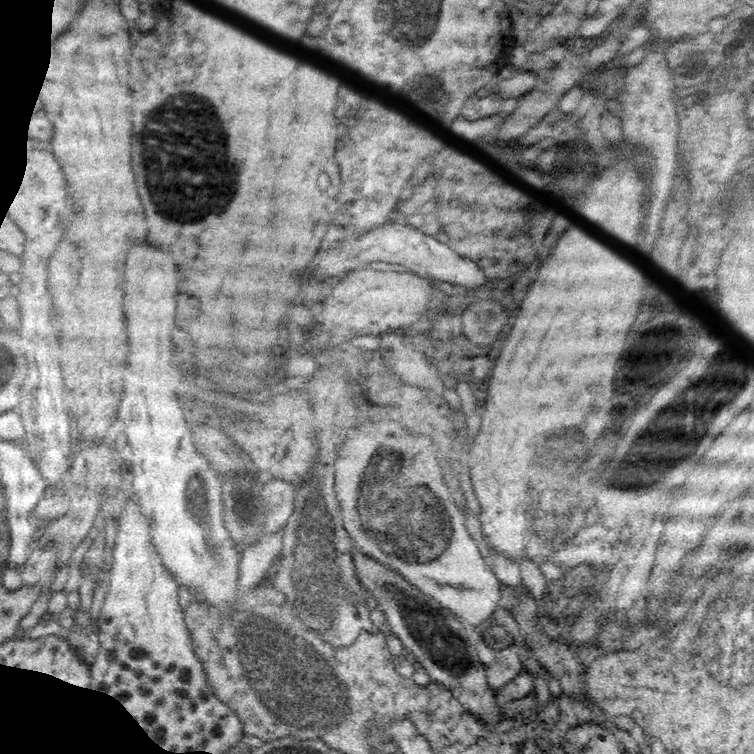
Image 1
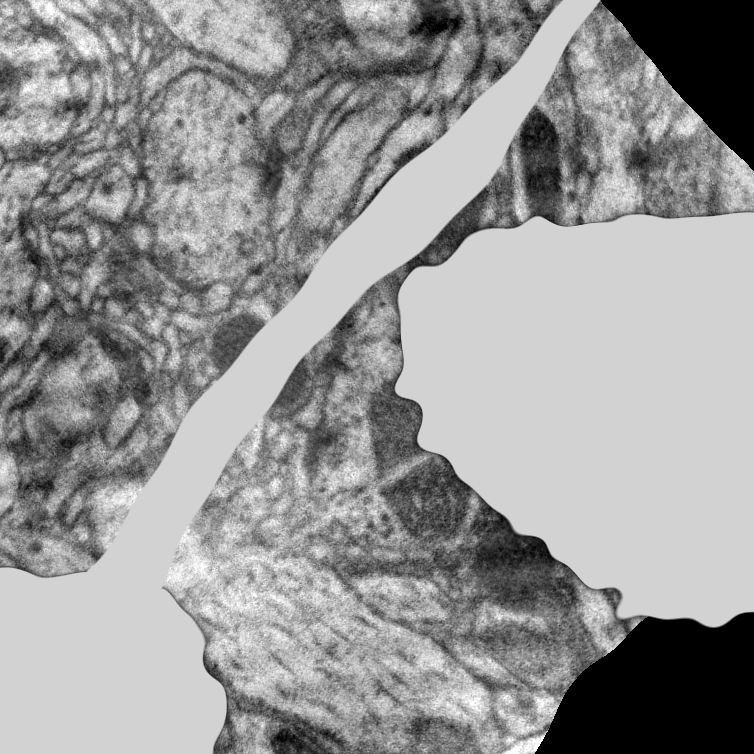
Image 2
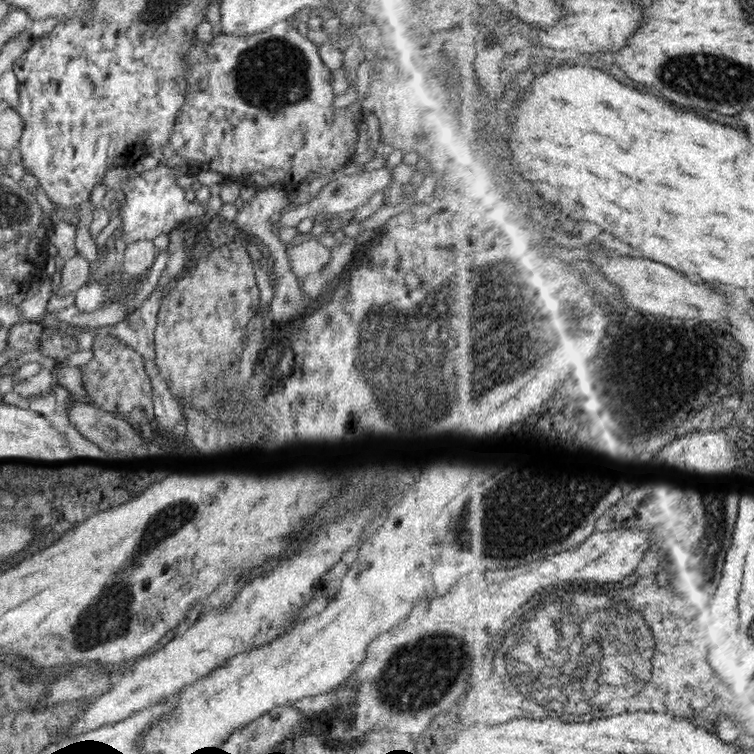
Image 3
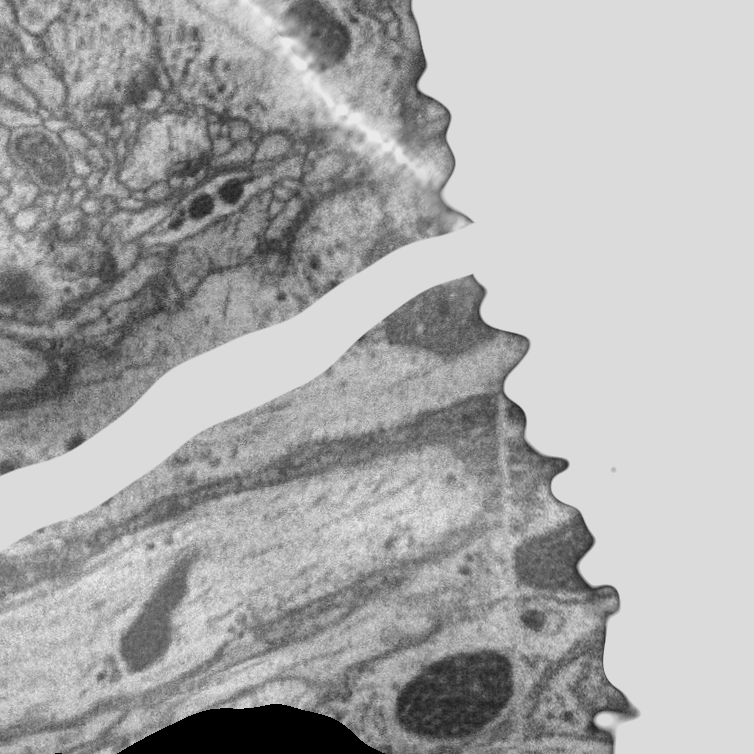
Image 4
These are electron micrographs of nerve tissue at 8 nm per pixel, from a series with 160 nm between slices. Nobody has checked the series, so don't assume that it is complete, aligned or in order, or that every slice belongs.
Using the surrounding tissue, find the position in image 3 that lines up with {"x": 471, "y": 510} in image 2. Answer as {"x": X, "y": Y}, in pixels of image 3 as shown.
{"x": 542, "y": 353}

